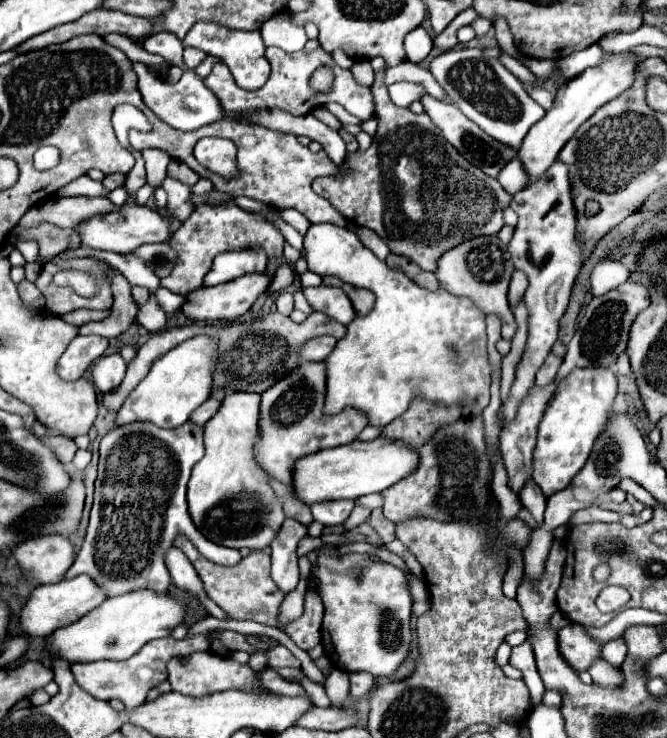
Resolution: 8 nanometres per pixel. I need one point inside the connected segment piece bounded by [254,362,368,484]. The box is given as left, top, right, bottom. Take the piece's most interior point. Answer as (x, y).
(292, 425)

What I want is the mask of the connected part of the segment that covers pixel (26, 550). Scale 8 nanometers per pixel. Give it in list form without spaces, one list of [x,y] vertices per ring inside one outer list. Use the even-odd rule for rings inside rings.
[[[66,536],[32,538],[14,548],[24,578],[32,584],[60,582],[74,562],[74,548]]]

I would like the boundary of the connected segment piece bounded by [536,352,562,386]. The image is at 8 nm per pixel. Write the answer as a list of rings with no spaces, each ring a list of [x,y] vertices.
[[[550,352],[550,354],[548,354],[548,358],[544,360],[542,368],[540,368],[540,370],[538,370],[538,374],[536,374],[536,384],[538,384],[538,386],[546,386],[546,384],[550,384],[550,382],[552,382],[552,378],[556,376],[556,372],[558,372],[560,364],[562,364],[562,358],[560,358],[560,356],[556,356],[554,352]]]

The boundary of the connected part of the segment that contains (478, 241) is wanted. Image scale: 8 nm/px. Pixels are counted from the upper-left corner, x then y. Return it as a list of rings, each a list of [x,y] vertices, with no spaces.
[[[480,236],[448,250],[438,260],[436,276],[440,280],[440,286],[450,294],[472,298],[472,302],[476,302],[476,306],[480,306],[486,316],[496,314],[502,322],[502,338],[512,340],[516,332],[516,320],[508,304],[508,282],[512,278],[512,272],[514,264],[510,260],[506,244],[502,244],[498,236]]]

